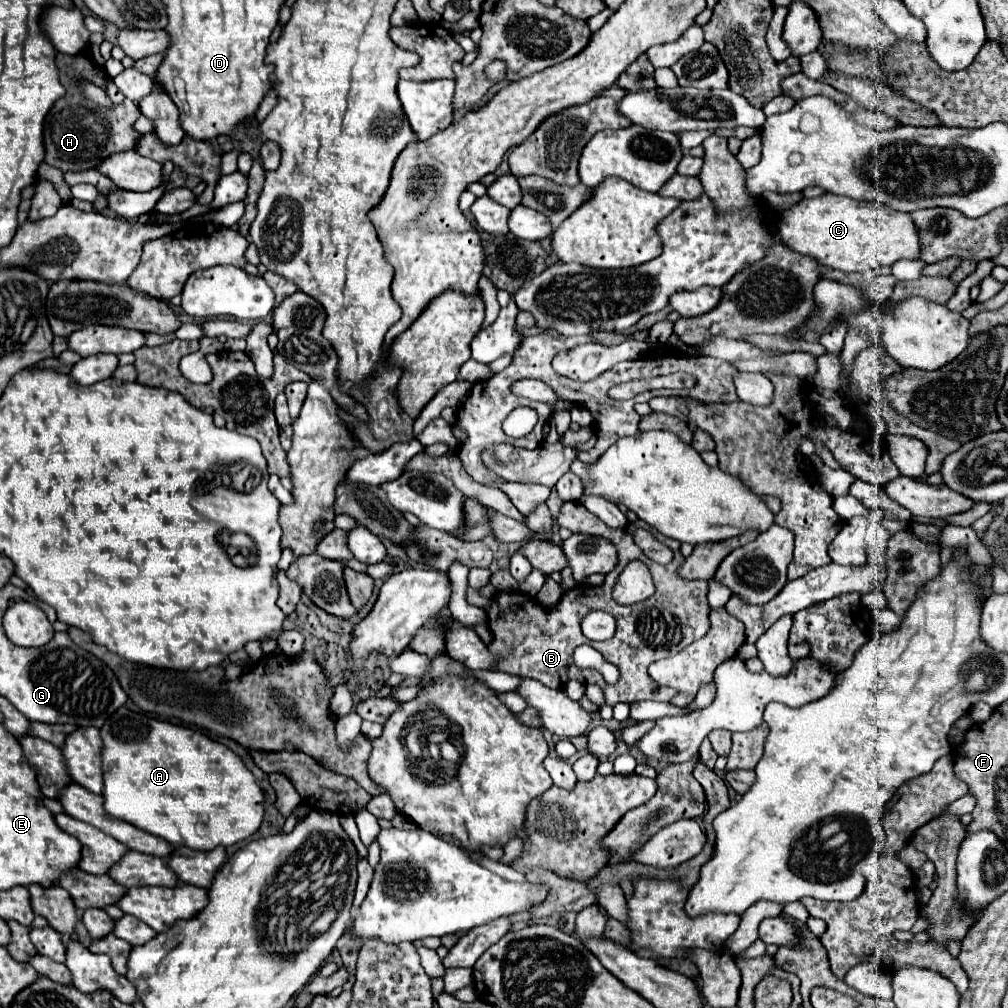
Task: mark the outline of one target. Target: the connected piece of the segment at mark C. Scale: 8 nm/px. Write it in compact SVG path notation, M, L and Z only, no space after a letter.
M829 192L817 198L801 198L791 208L779 212L779 236L791 250L815 258L817 262L823 262L823 266L831 266L843 272L867 272L879 266L891 266L901 258L911 258L911 260L919 258L919 238L909 214L891 210L889 206L877 202L853 200Z

